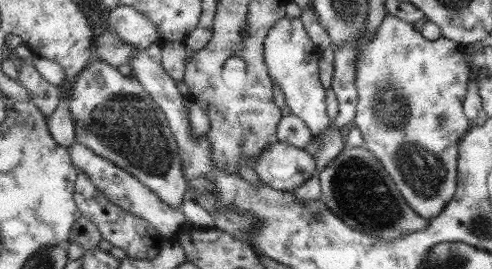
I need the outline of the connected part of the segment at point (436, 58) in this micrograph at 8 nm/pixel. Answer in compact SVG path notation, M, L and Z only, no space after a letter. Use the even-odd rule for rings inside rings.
M397 16L389 17L387 21L381 24L375 37L369 41L364 41L357 46L357 59L355 62L355 81L357 90L357 105L355 108L355 117L352 125L360 129L363 134L364 148L372 151L372 154L380 161L384 170L394 181L396 188L401 192L404 200L410 208L413 208L422 218L429 221L437 217L443 206L452 200L457 187L457 158L458 147L461 138L472 127L471 122L466 118L463 111L463 102L467 93L470 76L470 67L464 59L465 53L461 49L461 44L449 38L440 37L437 40L430 41L422 37L418 30L415 30L412 24L405 22Z

